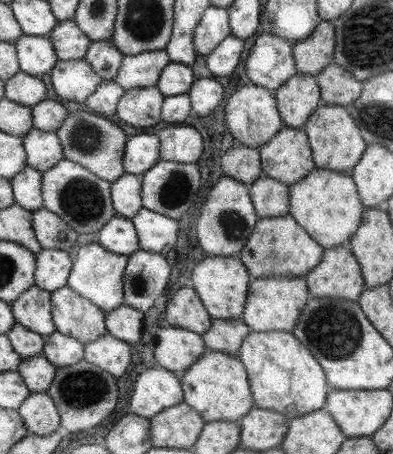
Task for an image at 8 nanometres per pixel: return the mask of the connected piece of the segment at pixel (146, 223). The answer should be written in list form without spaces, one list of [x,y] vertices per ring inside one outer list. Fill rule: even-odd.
[[[144,207],[133,218],[133,221],[137,227],[142,250],[166,254],[176,246],[176,242],[180,238],[178,222],[169,215],[160,214]]]

